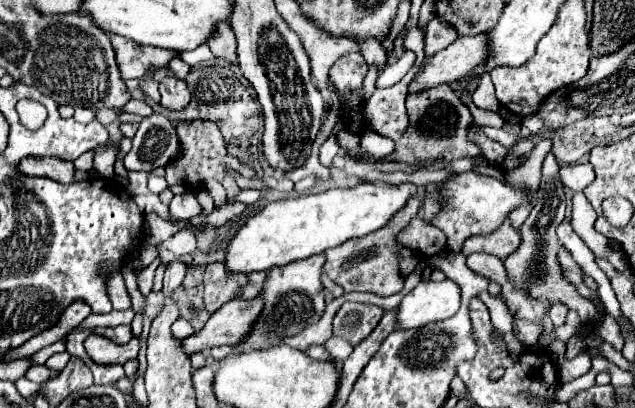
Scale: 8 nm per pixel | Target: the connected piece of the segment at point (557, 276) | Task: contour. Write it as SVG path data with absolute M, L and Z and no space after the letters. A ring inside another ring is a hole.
M548 153L548 157L544 159L544 165L542 165L542 181L540 181L540 189L536 193L536 205L520 229L522 243L512 255L506 257L504 265L516 287L528 287L530 295L534 295L538 299L560 301L560 303L568 305L570 309L576 309L578 313L582 313L582 323L592 323L592 321L600 319L594 303L590 299L580 297L576 293L576 289L562 277L562 269L556 259L556 253L560 247L558 237L556 237L556 227L566 217L566 213L564 213L566 197L564 197L564 185L560 181L558 169L560 169L560 165L558 165L556 157L552 153Z

